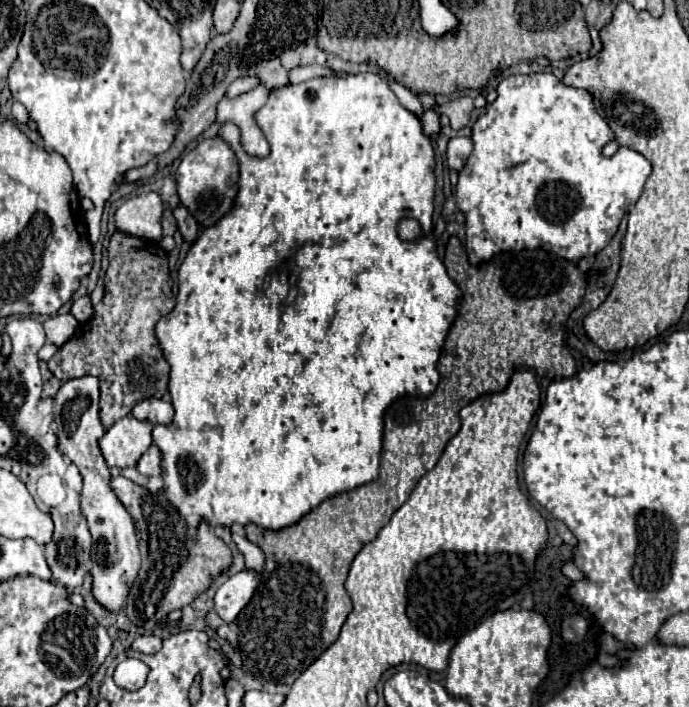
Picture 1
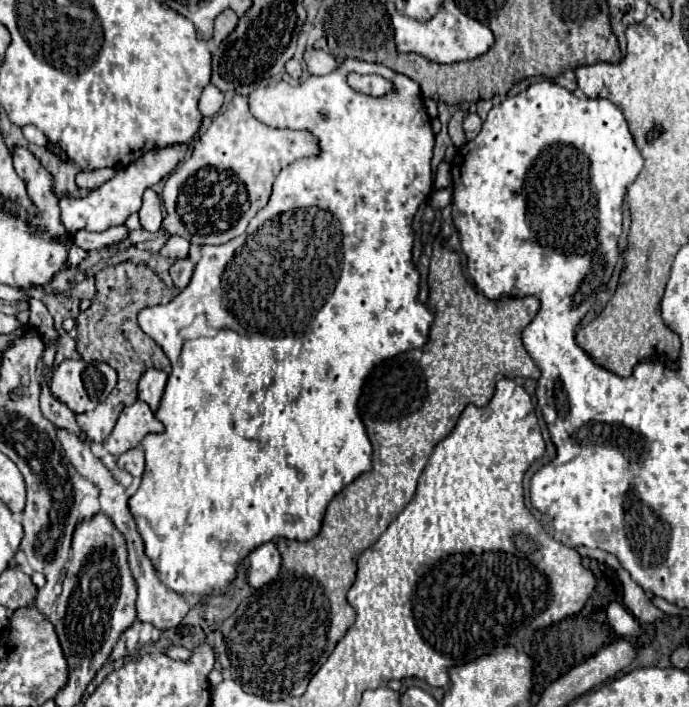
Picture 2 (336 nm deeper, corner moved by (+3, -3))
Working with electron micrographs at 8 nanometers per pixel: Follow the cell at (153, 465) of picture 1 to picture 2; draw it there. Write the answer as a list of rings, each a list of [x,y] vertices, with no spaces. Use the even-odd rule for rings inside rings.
[[[138,445],[138,447],[122,453],[118,457],[118,465],[120,465],[120,469],[126,469],[130,475],[140,477],[144,471],[144,449]]]

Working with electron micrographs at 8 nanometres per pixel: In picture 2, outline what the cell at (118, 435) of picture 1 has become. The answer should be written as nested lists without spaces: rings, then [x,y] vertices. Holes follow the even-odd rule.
[[[138,399],[134,405],[128,405],[122,409],[116,421],[116,427],[106,439],[104,447],[110,455],[118,457],[128,449],[136,447],[148,433],[162,433],[162,431],[164,431],[164,425],[156,419],[150,407]]]

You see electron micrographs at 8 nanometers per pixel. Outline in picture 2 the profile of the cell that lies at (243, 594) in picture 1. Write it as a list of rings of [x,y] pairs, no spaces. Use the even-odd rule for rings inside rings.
[[[264,543],[262,547],[258,547],[256,551],[250,553],[248,557],[250,561],[250,569],[248,569],[248,581],[252,587],[262,587],[266,583],[270,583],[278,571],[280,571],[280,551],[276,549],[276,543]]]

